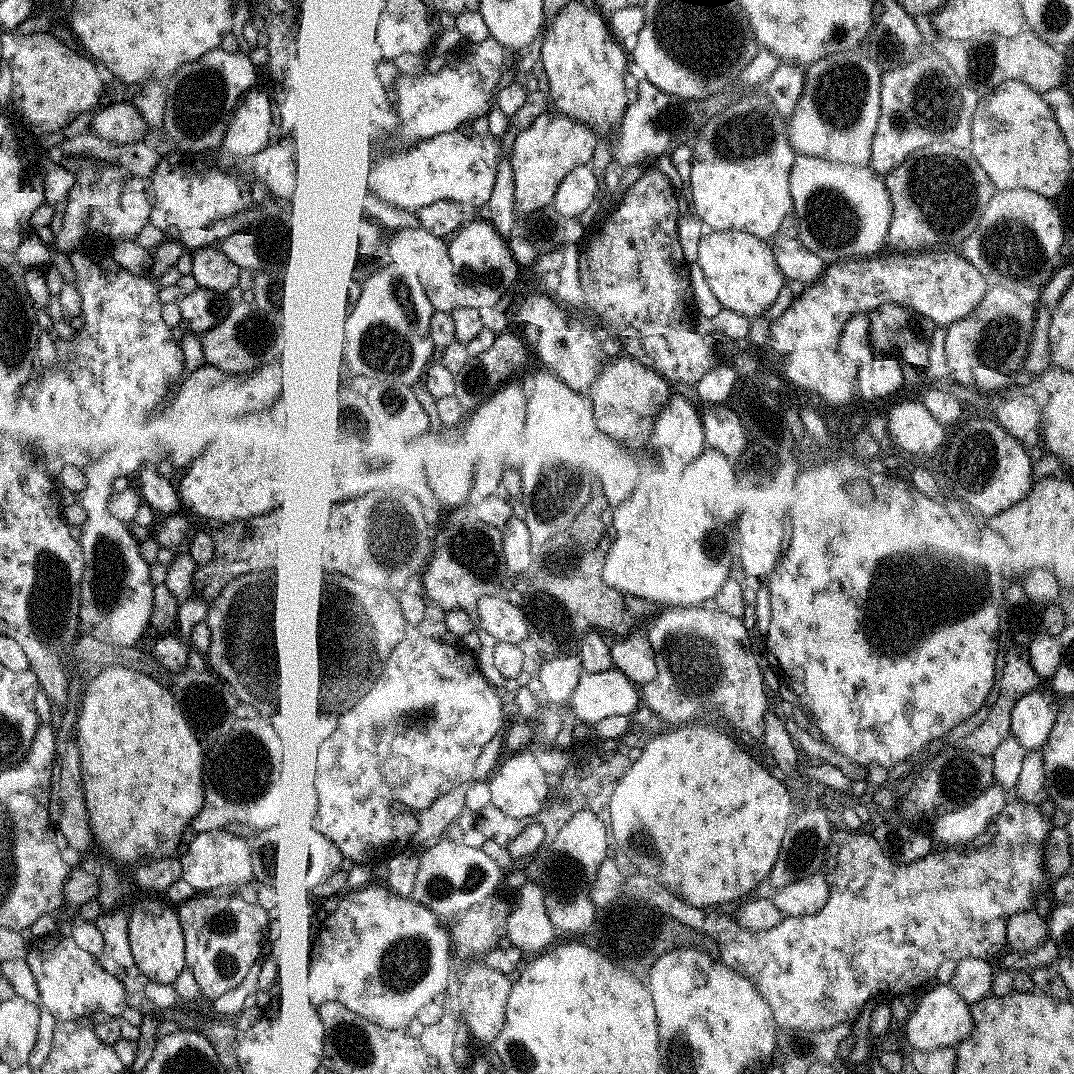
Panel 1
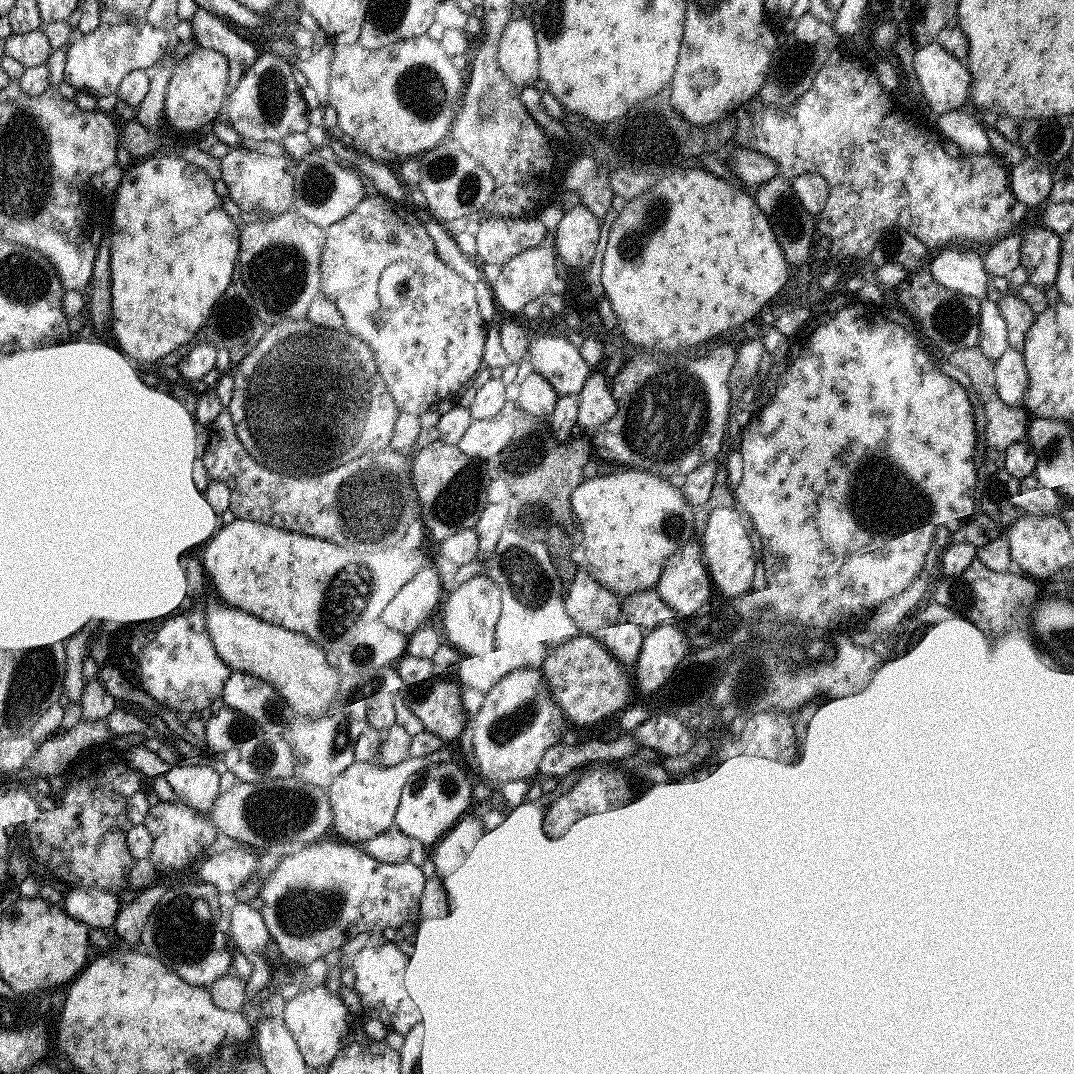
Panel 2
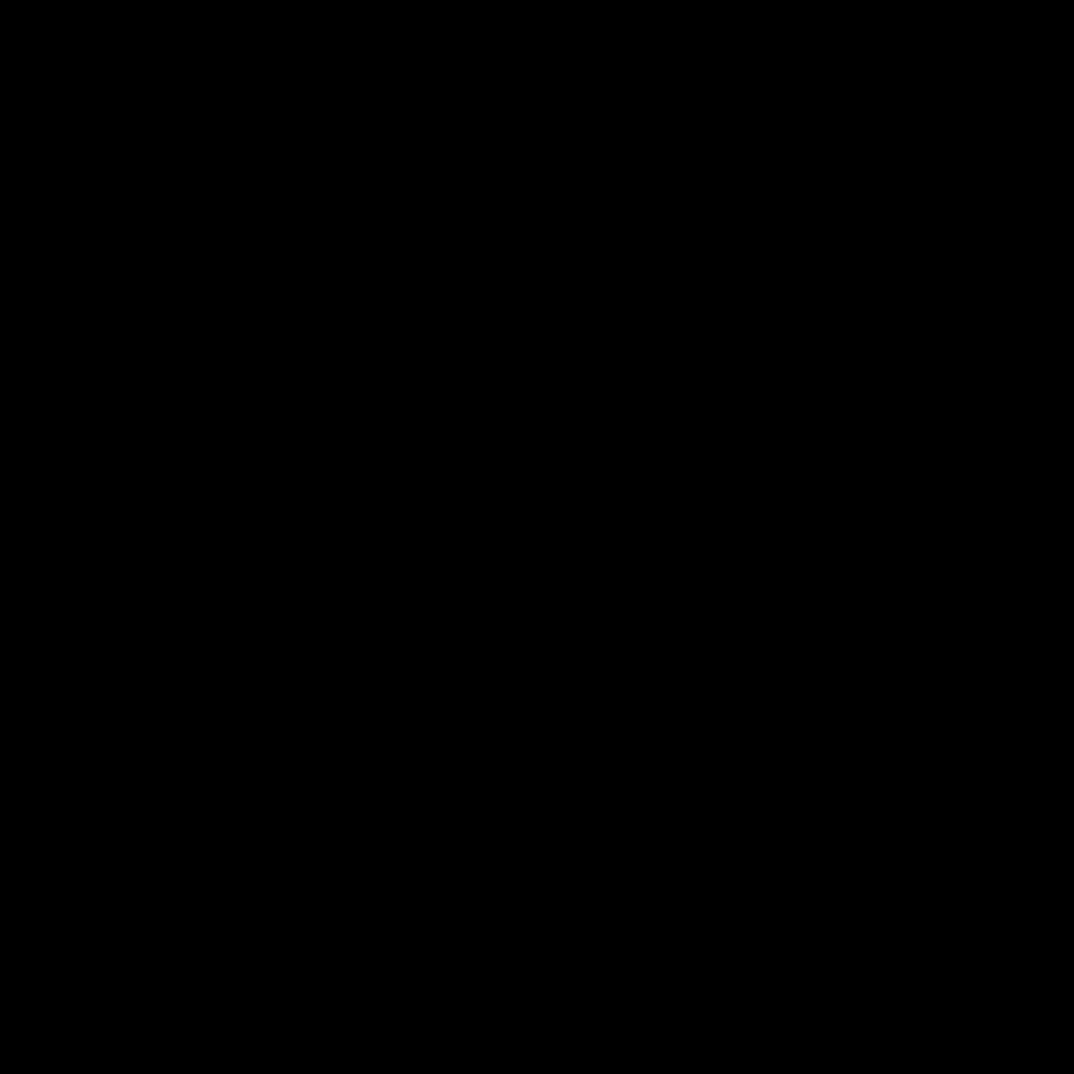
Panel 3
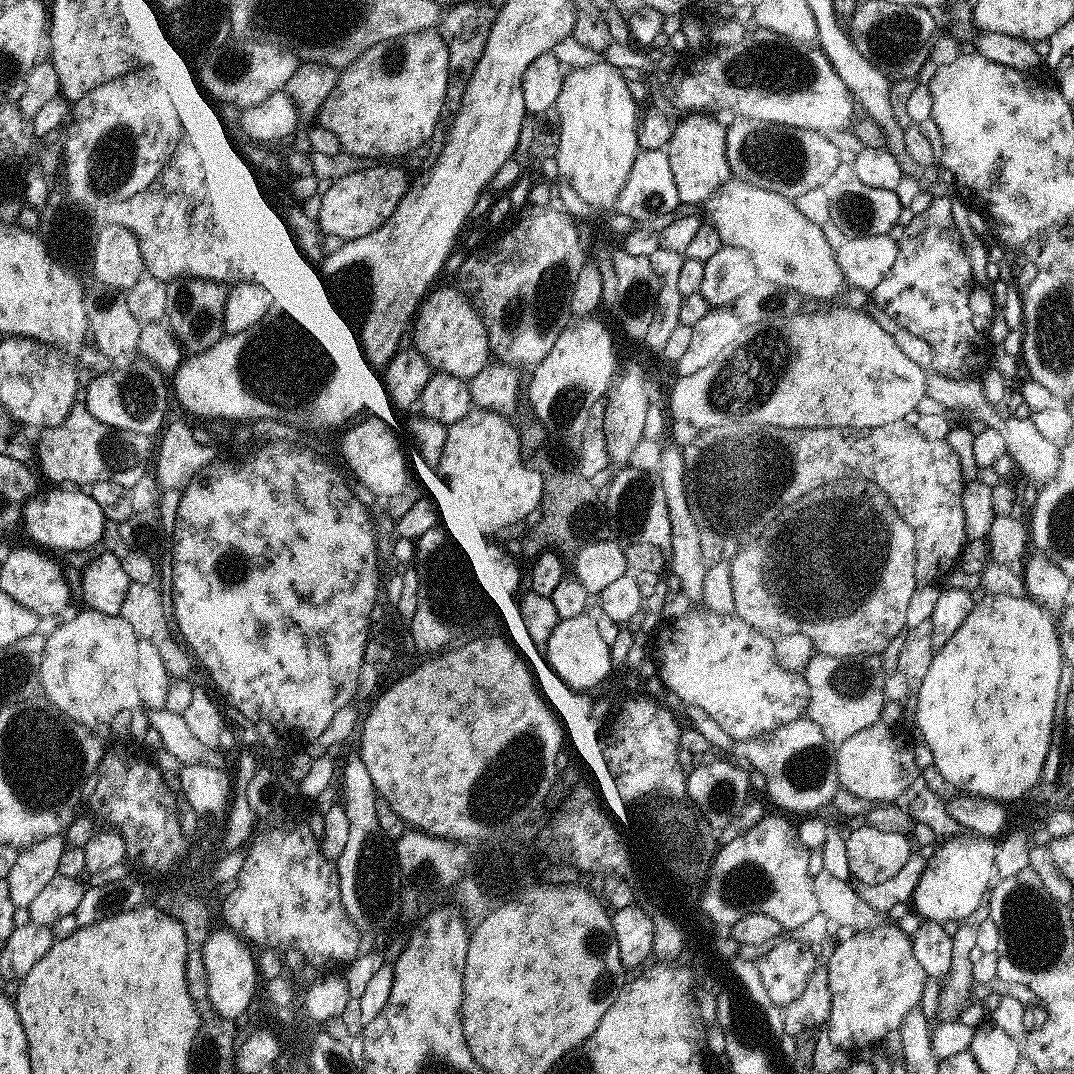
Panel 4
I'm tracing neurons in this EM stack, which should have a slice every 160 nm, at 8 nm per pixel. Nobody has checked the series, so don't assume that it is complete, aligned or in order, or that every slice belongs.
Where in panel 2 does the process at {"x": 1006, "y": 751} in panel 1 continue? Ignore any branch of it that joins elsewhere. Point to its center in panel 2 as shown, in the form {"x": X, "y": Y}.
{"x": 993, "y": 340}

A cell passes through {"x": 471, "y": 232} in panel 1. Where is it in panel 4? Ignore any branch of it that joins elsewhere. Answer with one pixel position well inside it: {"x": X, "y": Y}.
{"x": 648, "y": 193}

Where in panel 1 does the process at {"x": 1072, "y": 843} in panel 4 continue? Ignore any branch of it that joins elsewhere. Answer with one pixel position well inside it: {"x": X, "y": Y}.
{"x": 72, "y": 983}

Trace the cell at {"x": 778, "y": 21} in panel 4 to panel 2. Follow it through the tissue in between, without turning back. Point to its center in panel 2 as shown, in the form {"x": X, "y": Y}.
{"x": 251, "y": 935}

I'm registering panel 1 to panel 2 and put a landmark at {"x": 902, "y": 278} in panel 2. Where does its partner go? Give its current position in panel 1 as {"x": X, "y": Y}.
{"x": 904, "y": 827}

